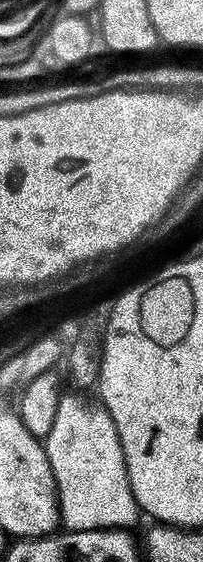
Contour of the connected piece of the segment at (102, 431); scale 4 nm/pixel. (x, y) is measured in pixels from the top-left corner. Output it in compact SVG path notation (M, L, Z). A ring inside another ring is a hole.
M78 393L63 394L51 432L44 438L46 456L57 483L59 510L68 513L72 529L130 529L141 516L131 491L116 425L106 408L85 403Z

